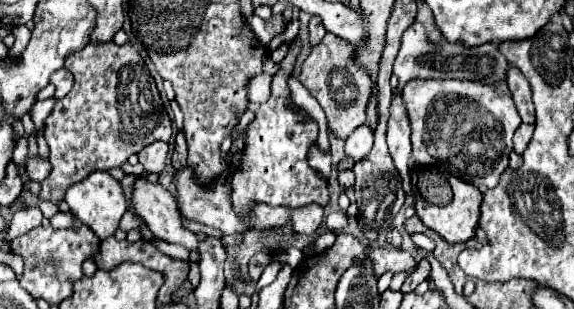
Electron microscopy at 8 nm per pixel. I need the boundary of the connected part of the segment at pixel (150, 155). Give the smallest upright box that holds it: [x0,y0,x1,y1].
[138,141,168,173]

